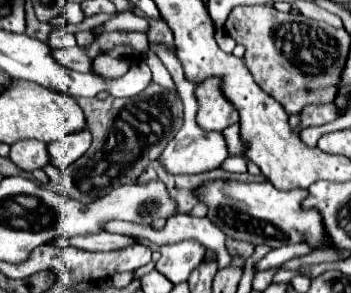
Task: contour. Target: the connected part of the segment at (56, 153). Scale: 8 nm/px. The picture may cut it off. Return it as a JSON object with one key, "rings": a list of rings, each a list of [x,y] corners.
{"rings":[[[84,128],[84,132],[74,132],[72,136],[66,136],[64,140],[50,144],[48,152],[52,164],[56,164],[62,172],[66,172],[68,166],[90,148],[90,144],[92,144],[92,134],[88,132],[88,128]]]}

